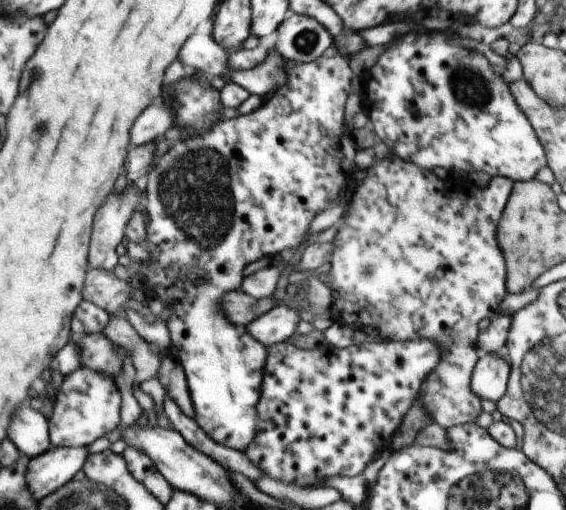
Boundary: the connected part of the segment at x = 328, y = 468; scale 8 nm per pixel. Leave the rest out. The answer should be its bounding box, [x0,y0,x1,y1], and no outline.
[243,339,441,488]

